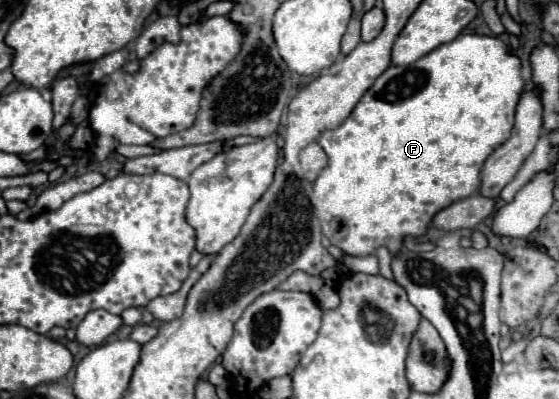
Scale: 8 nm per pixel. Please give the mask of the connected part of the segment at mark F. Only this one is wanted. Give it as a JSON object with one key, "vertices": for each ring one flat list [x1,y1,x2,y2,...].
{"vertices":[[461,33,451,43,439,45,437,49,433,49,431,53,427,53,425,57,421,57,419,61,415,61,411,65,405,65,405,67,391,65,391,67,387,67,377,77,373,87,355,105,351,115,337,129,323,131,319,135,319,139,317,139,319,145,325,149,325,153,329,157,329,163,315,177,311,177,307,173,305,175,307,181,311,183,311,193,307,193,309,201,314,197,314,191,315,197,317,197,317,213,313,211,313,215,319,219,319,227,323,229,323,235,333,245,337,245,339,249,343,249,347,255,353,255,353,257,371,255,371,253,375,253,377,247,383,247,383,245,393,255,397,255,401,251,401,247,403,247,401,239,405,235,411,235,411,237,423,235,427,231,427,227,431,225,433,215,439,209,445,209,447,205,451,205,451,203,455,203,455,201,459,201,463,197,469,197,479,189,479,173,481,173,481,167,483,167,485,159,493,153,493,149,503,145,503,141,507,141,507,137,511,135,513,121,515,121,515,107,519,103,519,97,521,97,523,89,525,89,525,81,521,77,521,59,517,55,513,55,509,51,509,47,499,37,493,37,493,35,475,35,475,33,465,33,463,35]]}

